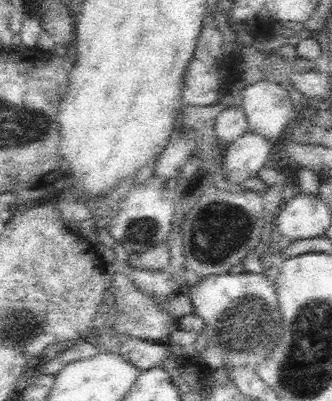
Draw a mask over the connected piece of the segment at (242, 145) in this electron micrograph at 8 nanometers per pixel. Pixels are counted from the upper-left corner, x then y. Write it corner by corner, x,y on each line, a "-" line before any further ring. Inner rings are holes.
250,131
229,143
225,148
226,154
222,157
227,186
243,184
248,178
257,175
266,164
273,144
266,137

